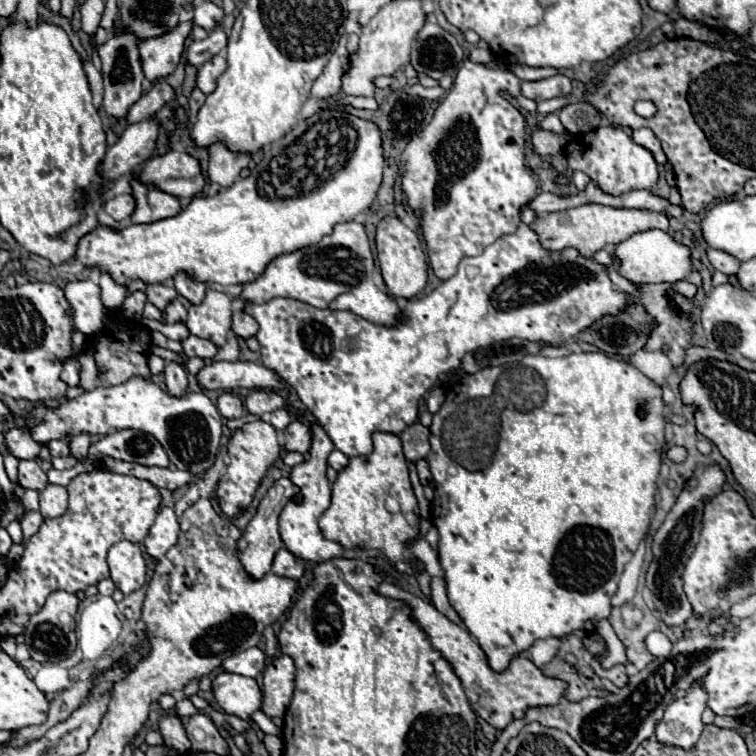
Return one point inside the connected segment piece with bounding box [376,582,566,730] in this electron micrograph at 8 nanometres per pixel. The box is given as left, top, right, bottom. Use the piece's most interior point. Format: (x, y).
(498, 697)

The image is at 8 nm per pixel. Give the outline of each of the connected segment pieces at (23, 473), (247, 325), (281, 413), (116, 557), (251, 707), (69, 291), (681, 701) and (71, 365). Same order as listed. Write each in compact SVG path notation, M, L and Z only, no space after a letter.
M22 460L18 466L18 482L24 488L32 488L32 490L44 490L48 480L46 480L46 472L38 466L36 460Z
M236 310L234 316L232 316L232 332L238 338L248 340L250 336L254 336L258 332L258 324L256 324L256 320L250 314L246 314L242 310Z
M282 408L270 414L270 424L272 424L276 430L284 430L290 422L292 422L292 416L290 416L286 410L282 410Z
M122 540L108 552L110 578L122 594L130 594L146 582L146 562L138 544Z
M222 672L212 682L212 692L216 702L226 714L250 720L250 716L260 710L262 690L254 678Z
M92 280L68 282L66 288L64 288L64 294L66 294L68 302L72 304L74 312L78 314L78 318L76 318L76 328L78 328L84 336L92 336L92 334L100 332L100 328L104 326L104 320L106 320L106 316L108 316L108 310L106 310L106 306L104 306L102 300L100 300L100 286L94 284Z
M696 680L684 698L676 698L672 704L666 706L664 718L656 726L656 738L668 746L692 748L702 734L702 710L706 708L706 702L708 702L708 692L704 692L702 680Z
M75 357L68 359L64 363L64 368L61 373L61 378L70 387L76 386L80 381L80 364Z

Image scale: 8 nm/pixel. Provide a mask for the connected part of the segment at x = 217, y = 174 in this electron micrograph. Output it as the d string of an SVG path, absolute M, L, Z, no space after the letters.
M212 144L208 152L210 152L208 180L218 186L232 186L240 172L250 162L250 154L230 152L224 144Z

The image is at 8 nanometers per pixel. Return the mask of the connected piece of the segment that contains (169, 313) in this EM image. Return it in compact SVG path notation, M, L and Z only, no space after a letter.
M178 298L178 300L170 302L168 308L166 308L166 312L164 312L164 320L166 322L180 322L180 320L184 322L188 306L190 306L190 302L184 300L184 298Z

